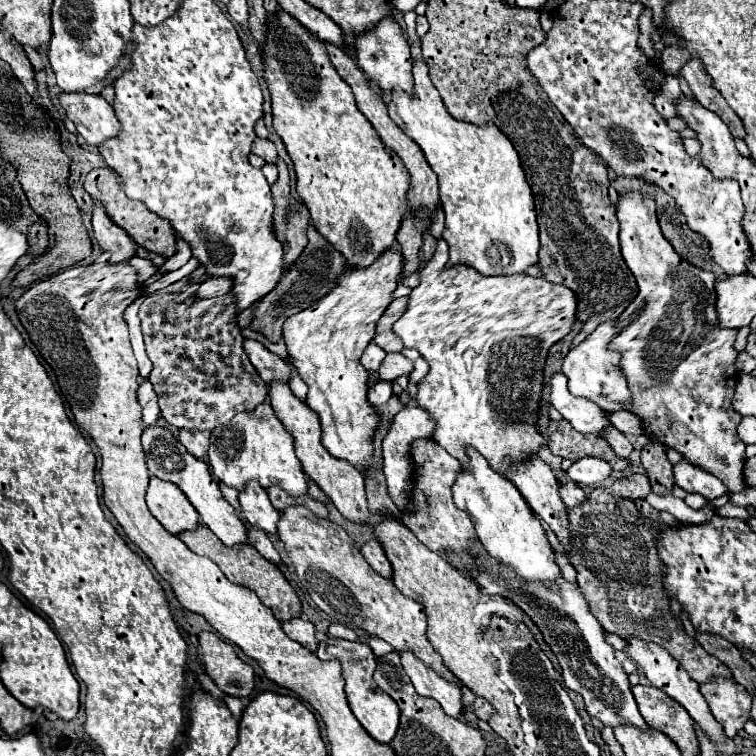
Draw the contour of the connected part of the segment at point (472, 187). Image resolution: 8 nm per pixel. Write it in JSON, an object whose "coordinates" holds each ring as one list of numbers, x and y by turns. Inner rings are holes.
{"coordinates":[[422,58,412,60,412,74,414,96,392,88,388,116,422,148,426,162,438,176,446,216,442,238,448,242,450,254,446,266,468,264,482,276,524,272,536,264,540,240,532,190,516,150,492,122,476,126,454,120,444,110]]}

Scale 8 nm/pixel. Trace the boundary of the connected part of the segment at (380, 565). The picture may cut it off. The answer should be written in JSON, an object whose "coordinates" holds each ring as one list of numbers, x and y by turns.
{"coordinates":[[378,540,366,542,360,550,362,550,366,562,372,566,374,572,378,572,384,578,392,578,392,566,390,566,390,562,386,558,386,552,384,552,384,548]]}

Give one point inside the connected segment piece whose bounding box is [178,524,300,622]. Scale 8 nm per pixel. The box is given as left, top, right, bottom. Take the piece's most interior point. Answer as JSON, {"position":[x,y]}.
{"position":[242,565]}

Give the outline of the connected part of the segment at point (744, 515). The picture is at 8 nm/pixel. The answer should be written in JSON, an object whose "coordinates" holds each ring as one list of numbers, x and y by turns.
{"coordinates":[[730,503,717,508,716,512,722,517,739,518,743,520,749,519,749,513,746,508,734,506]]}

